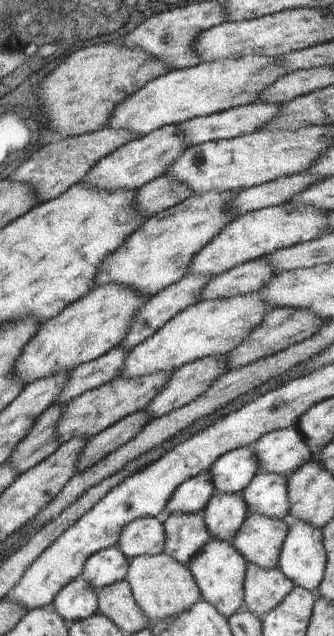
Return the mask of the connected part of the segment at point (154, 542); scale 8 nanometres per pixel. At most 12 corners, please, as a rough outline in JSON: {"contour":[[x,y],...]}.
{"contour":[[138,518],[120,533],[126,559],[164,552],[157,518]]}

